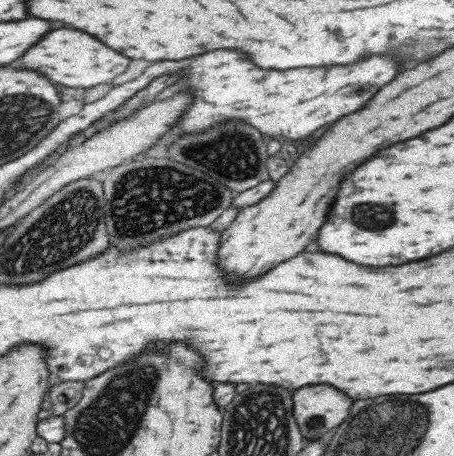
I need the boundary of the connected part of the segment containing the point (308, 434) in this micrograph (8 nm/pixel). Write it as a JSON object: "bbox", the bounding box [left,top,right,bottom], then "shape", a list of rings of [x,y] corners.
{"bbox":[293,386,351,440],"shape":[[[303,386],[293,392],[295,418],[301,426],[304,440],[331,436],[331,428],[338,427],[349,414],[351,398],[333,386]]]}

